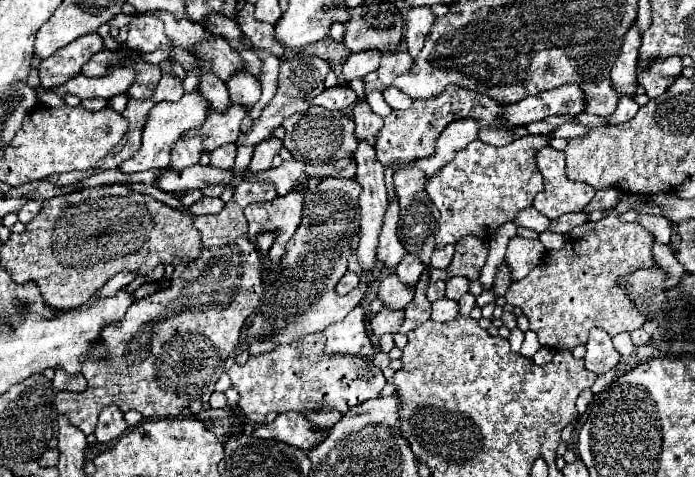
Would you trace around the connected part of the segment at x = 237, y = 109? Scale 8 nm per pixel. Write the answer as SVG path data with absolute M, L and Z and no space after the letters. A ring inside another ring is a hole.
M233 104L231 108L227 108L227 112L211 112L201 128L189 130L183 138L201 134L205 138L205 150L213 152L215 148L235 142L239 138L239 126L245 116L247 116L245 106Z

